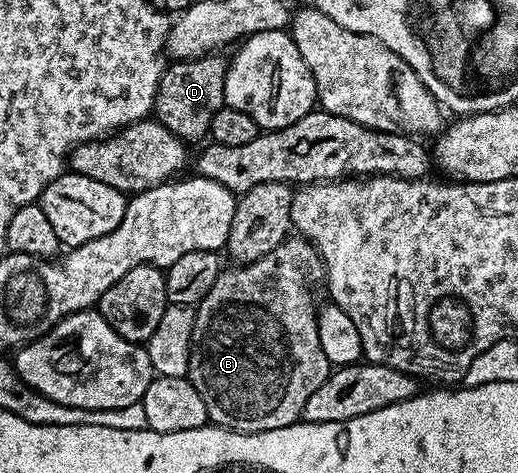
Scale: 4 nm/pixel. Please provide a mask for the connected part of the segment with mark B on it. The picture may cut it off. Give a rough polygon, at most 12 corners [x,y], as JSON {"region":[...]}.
{"region":[[287,238],[195,305],[187,378],[231,432],[289,428],[330,365]]}

